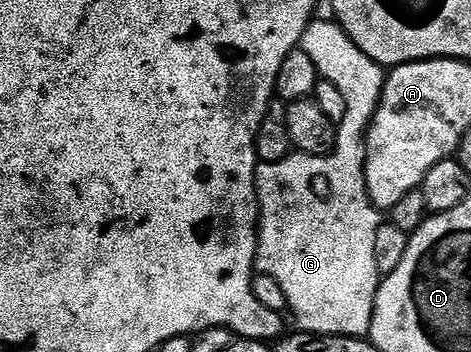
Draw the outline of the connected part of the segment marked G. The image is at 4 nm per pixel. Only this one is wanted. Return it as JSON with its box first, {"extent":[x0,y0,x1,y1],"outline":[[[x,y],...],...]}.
{"extent":[255,18,386,336],"outline":[[[314,18],[310,20],[307,30],[303,34],[300,47],[315,62],[317,75],[320,79],[331,82],[331,86],[339,86],[339,94],[343,94],[343,102],[347,102],[347,114],[343,114],[343,122],[337,129],[337,147],[327,156],[306,156],[304,154],[290,154],[286,160],[261,164],[257,169],[257,202],[259,205],[259,227],[257,230],[257,259],[255,268],[258,273],[275,278],[285,295],[285,303],[288,311],[293,311],[293,316],[297,319],[296,327],[302,332],[316,332],[318,336],[369,336],[369,327],[373,321],[373,303],[375,302],[375,281],[379,273],[375,266],[375,234],[379,226],[383,223],[382,213],[371,202],[367,194],[367,182],[365,181],[365,134],[369,130],[369,124],[373,121],[375,110],[381,101],[381,92],[385,89],[386,69],[380,64],[376,64],[370,56],[363,54],[359,46],[345,33],[344,28],[332,19],[320,20]]]}

